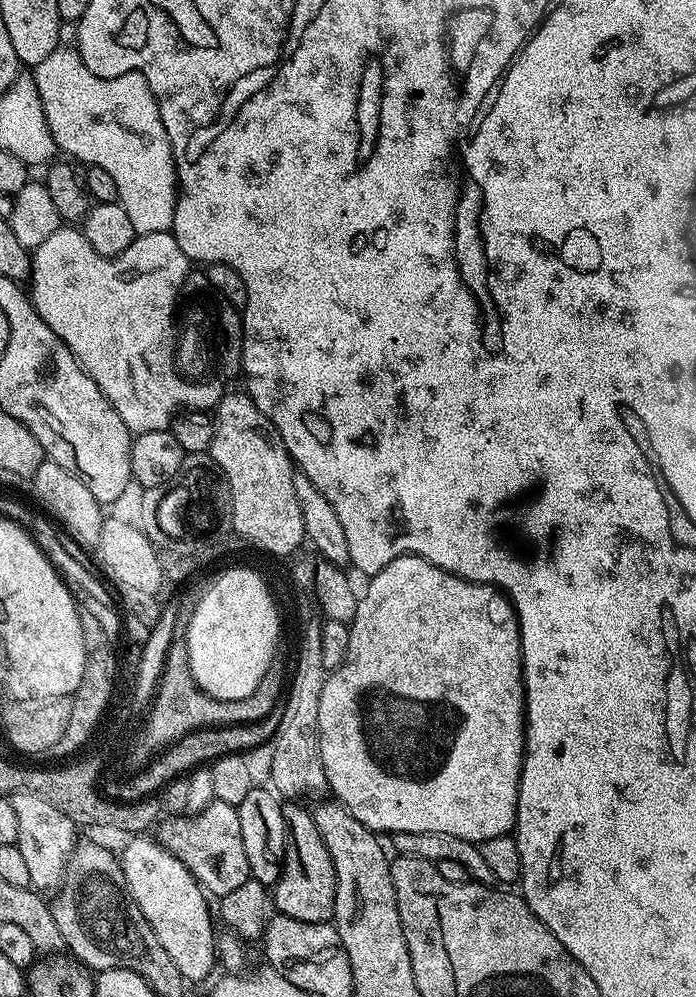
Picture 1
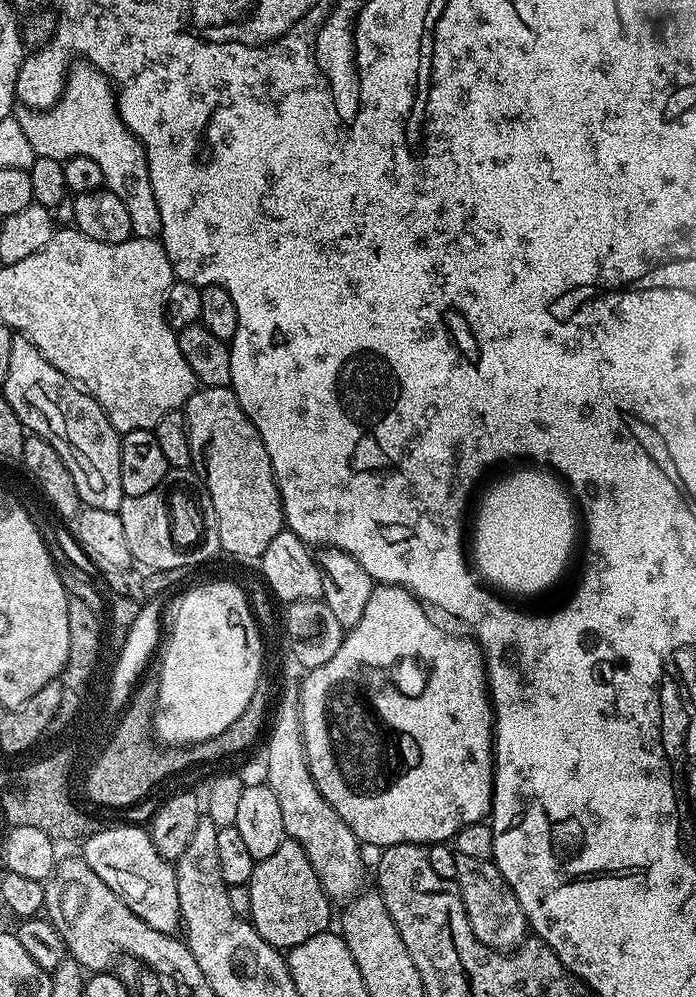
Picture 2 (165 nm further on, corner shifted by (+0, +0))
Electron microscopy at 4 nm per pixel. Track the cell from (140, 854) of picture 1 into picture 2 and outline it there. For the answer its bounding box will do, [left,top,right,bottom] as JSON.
[82,824,181,933]

